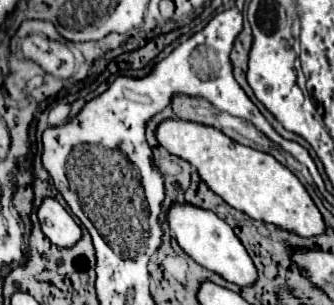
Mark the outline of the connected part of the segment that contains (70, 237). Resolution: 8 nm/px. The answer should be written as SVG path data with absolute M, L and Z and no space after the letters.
M47 198L41 204L41 210L37 212L37 216L39 216L39 222L41 222L43 234L55 246L73 248L83 236L81 228L75 224L71 214L55 198Z

